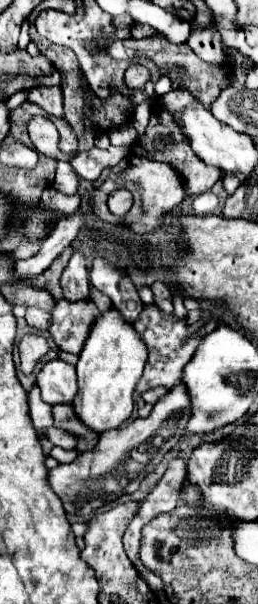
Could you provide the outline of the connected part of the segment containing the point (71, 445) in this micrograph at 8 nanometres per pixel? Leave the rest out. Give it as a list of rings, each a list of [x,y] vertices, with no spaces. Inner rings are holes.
[[[51,426],[45,430],[45,436],[49,437],[49,441],[57,447],[63,447],[67,451],[75,451],[77,449],[77,435],[63,431],[59,427]]]

